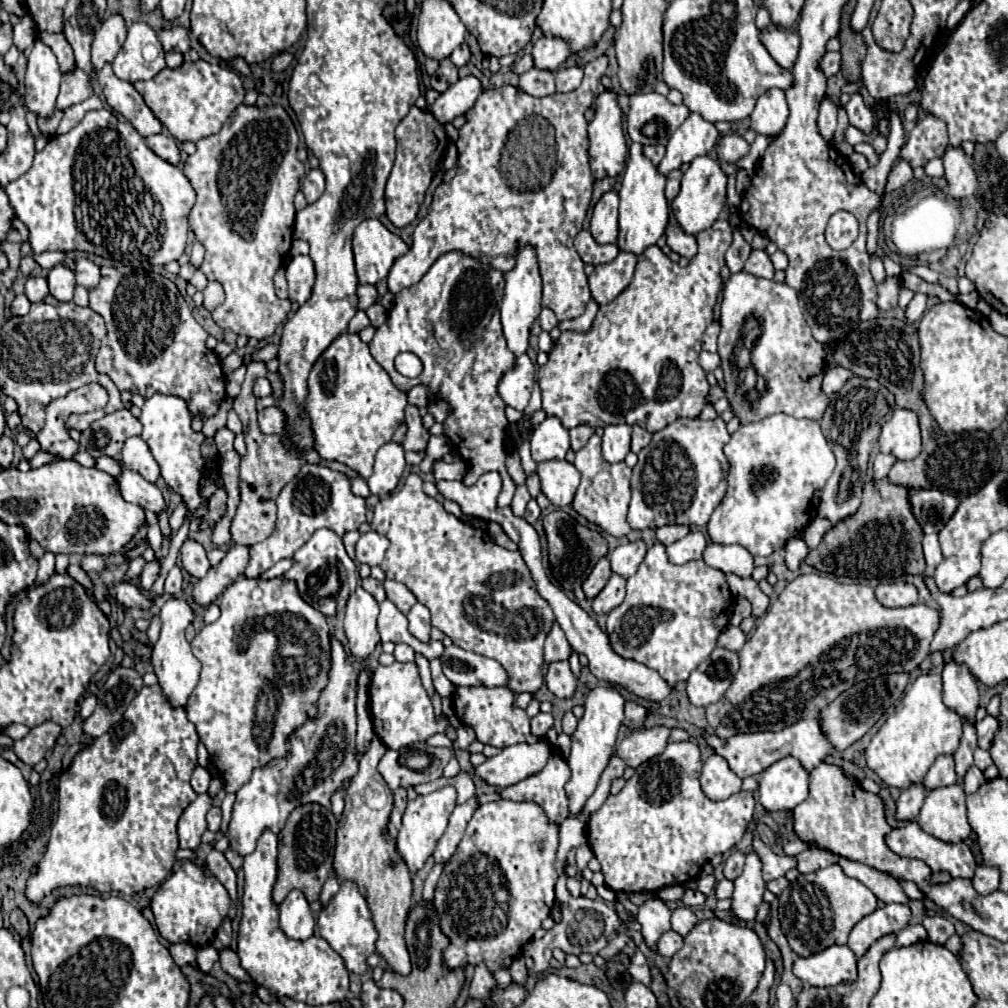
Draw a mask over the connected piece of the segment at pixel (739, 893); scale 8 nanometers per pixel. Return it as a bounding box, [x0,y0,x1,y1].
[731,852,765,922]

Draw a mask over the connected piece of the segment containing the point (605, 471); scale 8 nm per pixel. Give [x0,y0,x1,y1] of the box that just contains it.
[573,434,631,538]

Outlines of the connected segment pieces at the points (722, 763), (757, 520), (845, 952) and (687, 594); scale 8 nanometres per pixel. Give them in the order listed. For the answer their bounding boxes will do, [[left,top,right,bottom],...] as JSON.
[[701,754,741,800],[707,414,835,556],[793,946,857,986],[605,542,733,688]]

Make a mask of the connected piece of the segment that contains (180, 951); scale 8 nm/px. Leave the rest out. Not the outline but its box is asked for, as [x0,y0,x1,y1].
[169,944,199,968]

